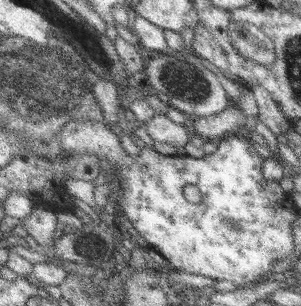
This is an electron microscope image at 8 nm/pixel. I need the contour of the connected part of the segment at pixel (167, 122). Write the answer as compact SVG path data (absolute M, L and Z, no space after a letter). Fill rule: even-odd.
M157 113L151 120L140 122L138 126L145 127L145 130L155 143L166 143L176 149L182 149L190 141L192 130L189 123L174 123L165 114Z

